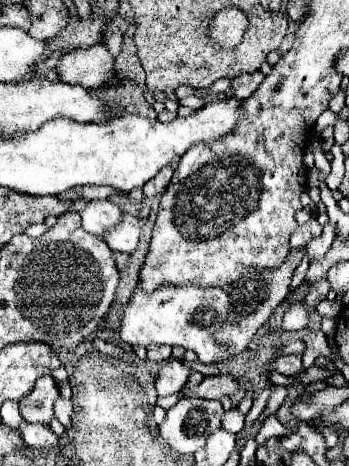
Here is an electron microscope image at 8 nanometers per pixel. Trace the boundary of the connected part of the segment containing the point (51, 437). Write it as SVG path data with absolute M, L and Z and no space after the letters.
M23 422L19 426L19 432L21 432L25 444L31 446L31 448L37 448L37 450L55 448L59 444L59 438L45 424L29 424L29 422Z

